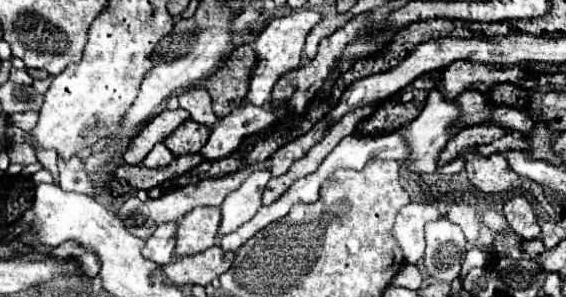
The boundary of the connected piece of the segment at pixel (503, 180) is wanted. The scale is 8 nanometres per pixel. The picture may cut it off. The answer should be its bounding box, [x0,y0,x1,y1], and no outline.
[465,153,543,199]

